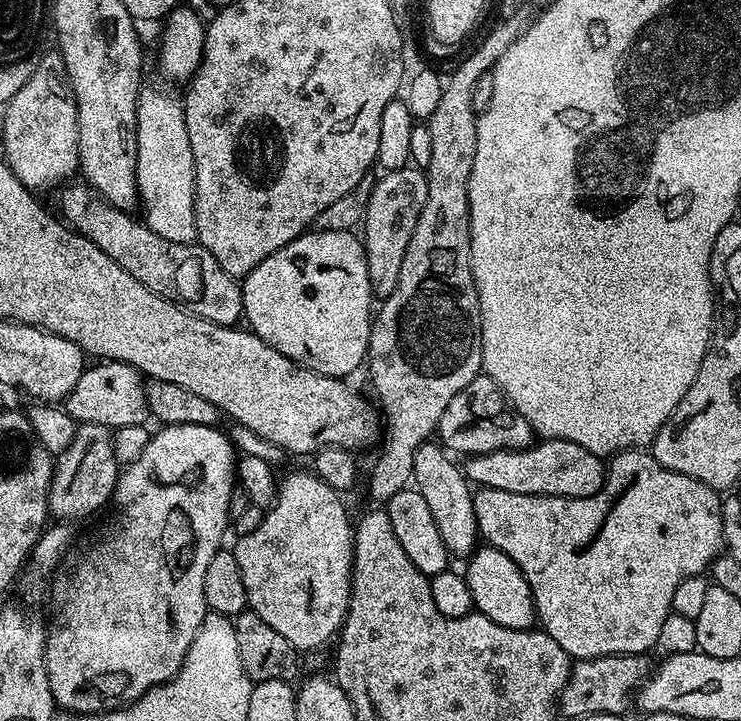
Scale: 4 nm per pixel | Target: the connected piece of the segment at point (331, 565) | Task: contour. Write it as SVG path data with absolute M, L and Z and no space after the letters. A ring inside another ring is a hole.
M311 471L292 472L279 481L276 502L265 511L259 526L235 541L234 551L242 569L242 583L246 585L248 608L262 622L278 630L300 654L322 647L328 639L331 641L348 613L348 599L352 597L354 524L351 519L348 521L348 512L340 500L343 500L341 493L326 486Z

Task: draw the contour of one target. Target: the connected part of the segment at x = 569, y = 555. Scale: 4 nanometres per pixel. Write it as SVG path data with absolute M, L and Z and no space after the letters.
M629 450L618 452L611 457L606 468L604 485L598 494L590 498L570 498L569 496L531 496L530 494L510 494L510 490L501 488L480 488L472 497L474 514L478 522L480 540L485 545L502 550L516 565L526 578L532 591L532 601L536 607L536 619L539 627L566 650L569 658L576 660L593 660L599 656L635 656L647 653L647 648L657 647L658 630L662 630L662 622L672 612L674 590L687 576L699 576L707 573L712 561L725 551L724 543L724 509L719 491L681 472L664 468L652 457L648 450Z

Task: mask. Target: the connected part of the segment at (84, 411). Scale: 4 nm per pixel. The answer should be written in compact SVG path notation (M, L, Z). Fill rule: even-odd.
M117 360L96 362L85 367L82 378L78 378L78 386L69 394L66 411L80 424L101 424L113 430L122 426L144 424L149 415L146 380L137 368L123 364Z

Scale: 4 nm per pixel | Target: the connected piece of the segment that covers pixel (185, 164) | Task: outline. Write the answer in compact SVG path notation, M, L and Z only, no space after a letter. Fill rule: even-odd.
M141 87L136 103L136 178L138 180L139 207L144 208L143 223L161 238L171 242L191 244L196 240L194 222L194 190L196 167L190 150L186 130L184 105L179 95L164 88Z

